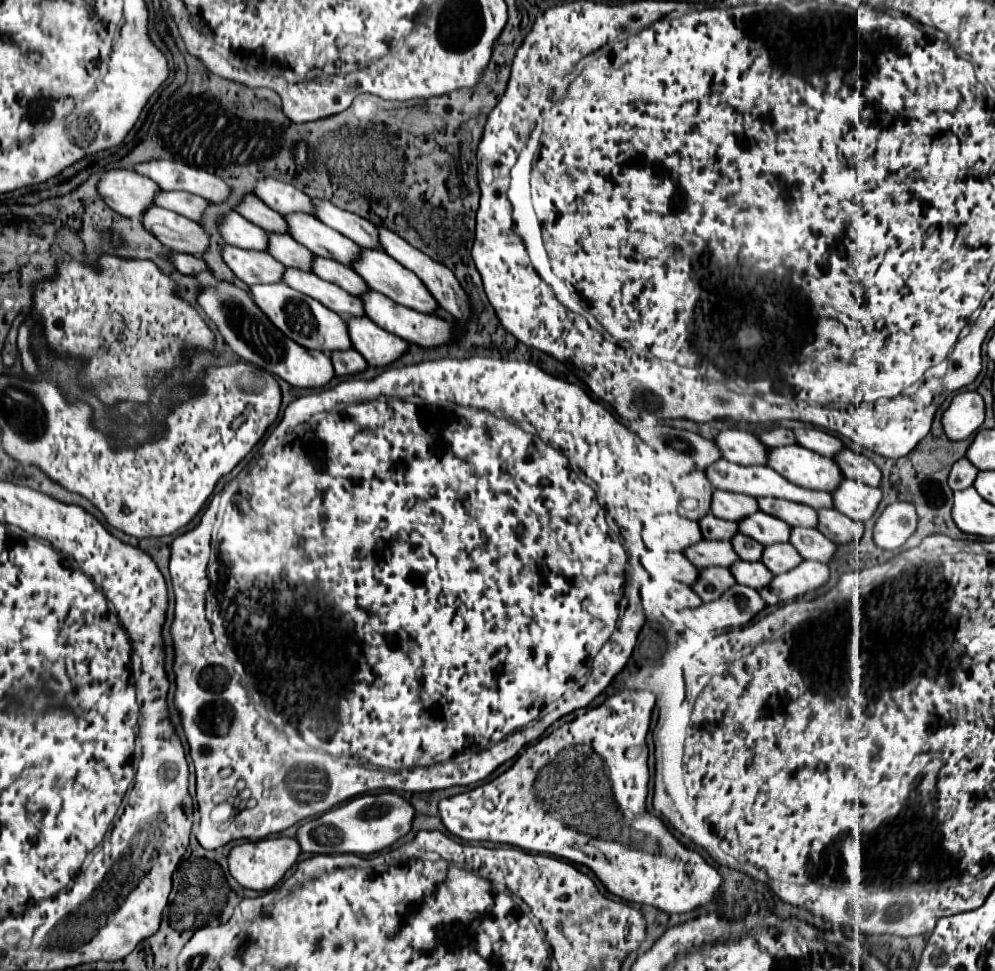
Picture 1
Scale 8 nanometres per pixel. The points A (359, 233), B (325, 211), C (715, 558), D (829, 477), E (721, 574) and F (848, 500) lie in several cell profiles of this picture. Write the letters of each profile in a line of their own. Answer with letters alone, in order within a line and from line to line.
A B
C
D
E
F

